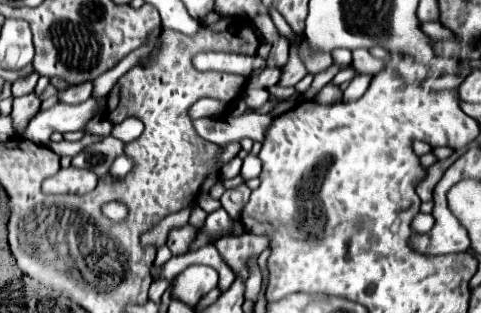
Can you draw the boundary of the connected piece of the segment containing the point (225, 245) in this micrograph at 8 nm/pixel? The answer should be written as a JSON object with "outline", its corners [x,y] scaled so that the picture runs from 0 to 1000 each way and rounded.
{"outline":[[[478,751],[478,757],[457,757],[449,770],[449,796],[462,815],[462,827],[470,827],[470,847],[486,866],[491,885],[503,885],[507,898],[520,879],[516,859],[516,834],[524,821],[536,821],[545,796],[553,796],[557,764],[549,757],[532,757],[532,751]]]}

